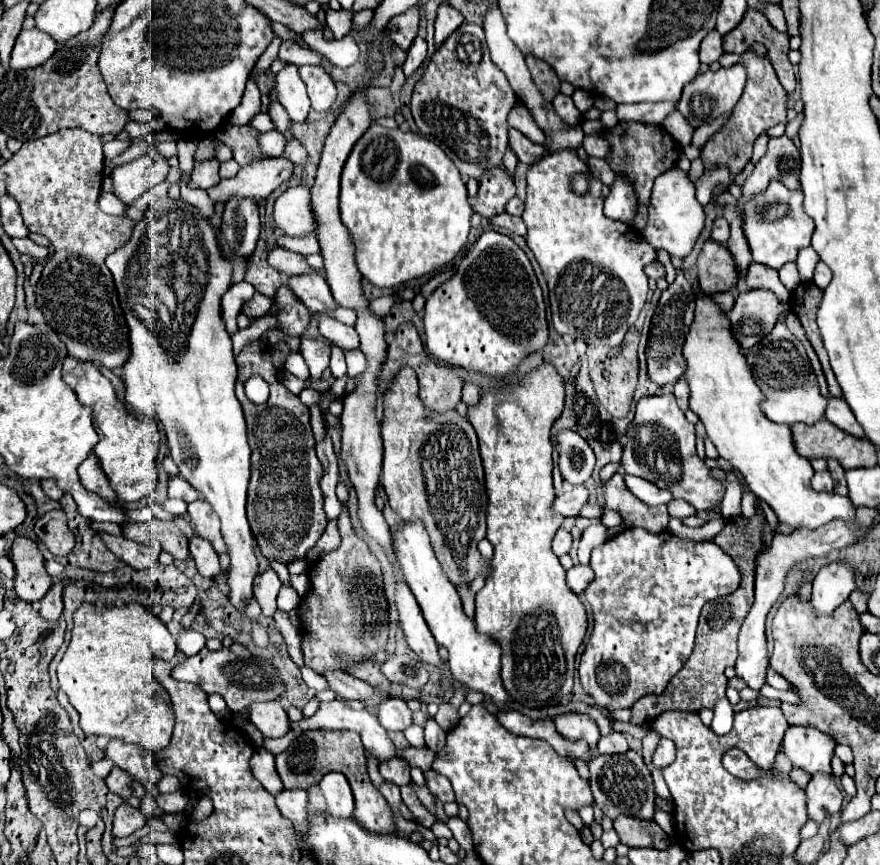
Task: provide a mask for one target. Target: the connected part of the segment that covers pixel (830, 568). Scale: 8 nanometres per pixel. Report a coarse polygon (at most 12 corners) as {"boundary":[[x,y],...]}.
{"boundary":[[833,561],[815,575],[811,601],[833,613],[855,589],[855,571]]}

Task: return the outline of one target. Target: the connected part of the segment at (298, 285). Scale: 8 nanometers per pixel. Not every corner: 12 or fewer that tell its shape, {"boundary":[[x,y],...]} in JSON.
{"boundary":[[297,275],[289,289],[309,311],[337,309],[323,275]]}

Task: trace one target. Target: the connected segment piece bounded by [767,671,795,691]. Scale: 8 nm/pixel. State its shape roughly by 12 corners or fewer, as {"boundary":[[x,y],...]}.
{"boundary":[[775,671],[767,673],[767,683],[775,689],[795,691],[789,681],[785,681]]}

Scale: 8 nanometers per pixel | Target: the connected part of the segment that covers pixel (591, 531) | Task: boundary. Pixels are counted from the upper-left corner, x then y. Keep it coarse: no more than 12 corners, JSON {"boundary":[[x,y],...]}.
{"boundary":[[603,523],[589,525],[579,541],[579,563],[587,565],[591,551],[607,541]]}

